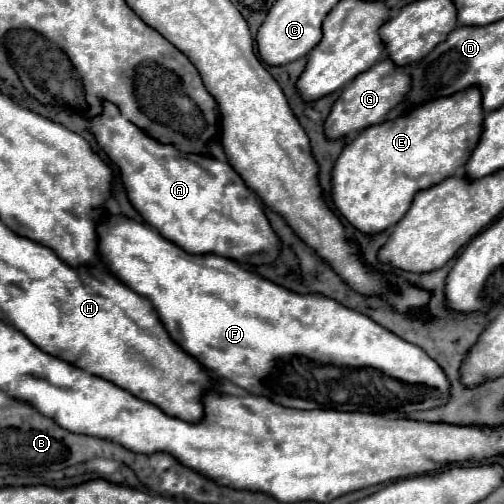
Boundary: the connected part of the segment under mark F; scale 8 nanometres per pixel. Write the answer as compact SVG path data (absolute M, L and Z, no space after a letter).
M107 215L107 219L99 225L99 253L101 253L101 261L123 283L127 283L127 287L131 287L135 293L147 297L153 303L155 311L159 313L161 323L167 327L167 333L171 335L171 339L175 339L175 343L179 343L179 347L183 347L183 351L187 351L191 357L195 357L213 375L243 387L251 395L261 395L261 397L267 397L279 405L297 407L297 409L335 409L335 411L363 411L363 413L413 413L413 411L427 411L427 409L443 407L449 403L451 383L435 359L431 359L421 347L397 337L395 333L381 327L379 323L375 323L367 315L357 313L357 311L337 303L335 299L329 299L329 297L319 295L319 293L307 293L307 295L293 293L293 291L289 291L289 289L285 289L285 287L281 287L269 279L263 279L255 273L245 271L235 261L225 259L225 257L191 255L191 253L183 251L181 247L177 247L175 243L163 239L153 227L149 227L145 223L131 221L131 219L121 217L121 215Z

